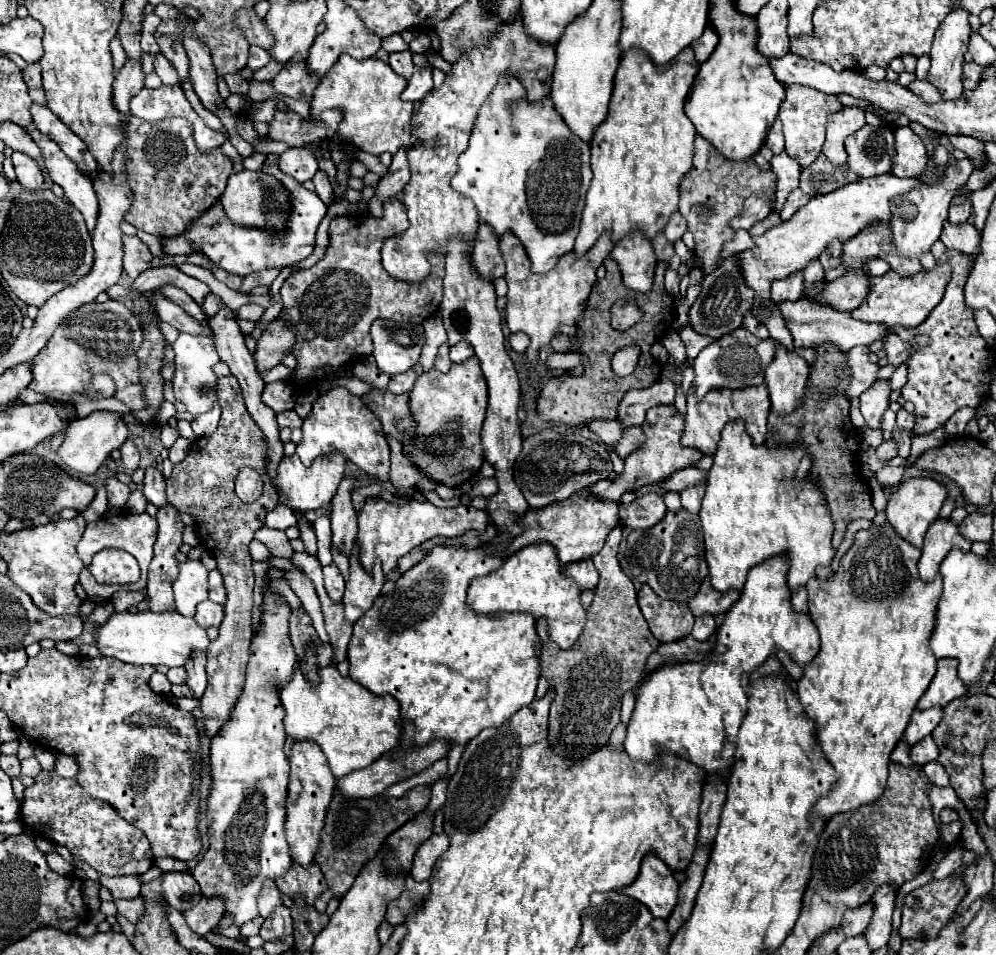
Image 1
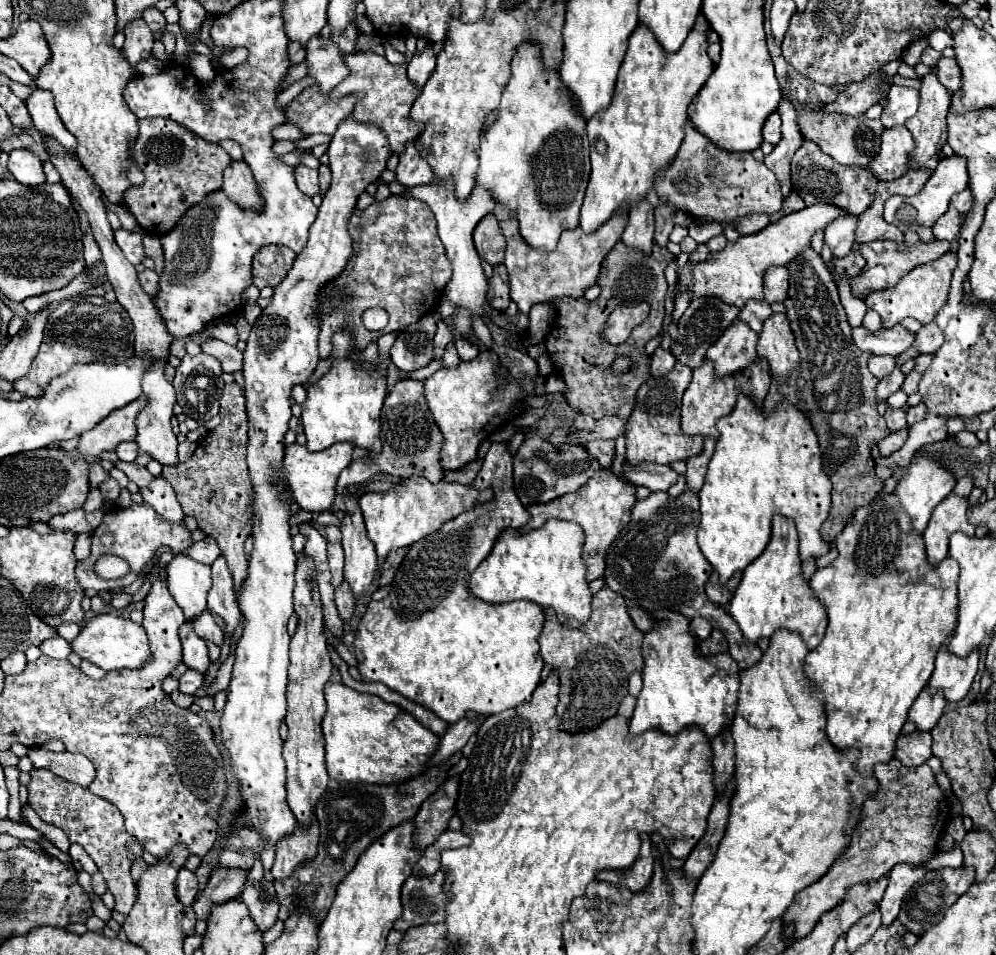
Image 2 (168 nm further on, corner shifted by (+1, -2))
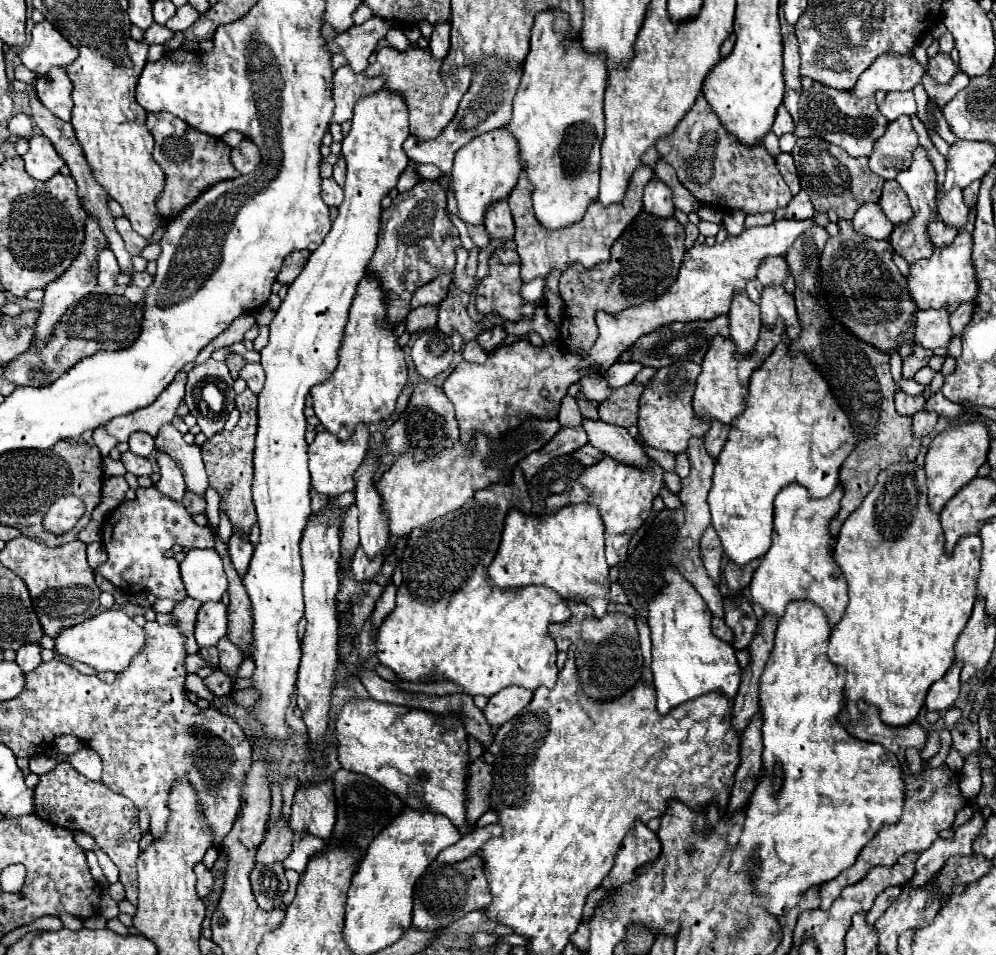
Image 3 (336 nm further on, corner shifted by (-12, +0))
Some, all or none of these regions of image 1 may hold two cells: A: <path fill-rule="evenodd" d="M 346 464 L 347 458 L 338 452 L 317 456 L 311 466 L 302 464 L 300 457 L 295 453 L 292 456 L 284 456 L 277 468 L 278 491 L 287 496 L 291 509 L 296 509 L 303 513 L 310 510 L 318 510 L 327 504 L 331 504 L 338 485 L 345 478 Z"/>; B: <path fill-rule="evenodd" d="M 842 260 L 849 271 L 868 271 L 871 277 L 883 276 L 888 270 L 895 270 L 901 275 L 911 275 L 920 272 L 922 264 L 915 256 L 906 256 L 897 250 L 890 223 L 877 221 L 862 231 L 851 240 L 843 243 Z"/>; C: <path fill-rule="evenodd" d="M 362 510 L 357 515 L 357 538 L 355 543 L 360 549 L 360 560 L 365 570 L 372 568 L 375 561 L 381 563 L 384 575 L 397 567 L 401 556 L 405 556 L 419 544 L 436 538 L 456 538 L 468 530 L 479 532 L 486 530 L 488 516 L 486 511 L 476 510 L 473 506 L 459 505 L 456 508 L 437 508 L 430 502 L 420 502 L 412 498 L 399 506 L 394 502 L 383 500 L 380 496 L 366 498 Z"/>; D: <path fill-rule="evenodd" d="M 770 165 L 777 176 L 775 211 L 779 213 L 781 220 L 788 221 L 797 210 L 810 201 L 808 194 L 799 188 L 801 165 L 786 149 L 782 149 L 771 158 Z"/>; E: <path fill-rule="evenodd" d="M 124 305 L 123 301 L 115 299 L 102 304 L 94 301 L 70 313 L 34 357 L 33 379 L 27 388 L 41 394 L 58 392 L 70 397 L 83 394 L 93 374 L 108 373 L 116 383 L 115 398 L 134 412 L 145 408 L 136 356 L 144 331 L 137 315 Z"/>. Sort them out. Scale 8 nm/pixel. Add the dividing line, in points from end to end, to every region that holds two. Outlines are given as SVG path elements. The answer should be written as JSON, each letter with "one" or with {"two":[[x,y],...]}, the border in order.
{"A":"one","B":{"two":[[891,269],[881,257],[871,256],[865,264],[867,270]]},"C":"one","D":{"two":[[798,187],[787,196],[779,213]]},"E":"one"}

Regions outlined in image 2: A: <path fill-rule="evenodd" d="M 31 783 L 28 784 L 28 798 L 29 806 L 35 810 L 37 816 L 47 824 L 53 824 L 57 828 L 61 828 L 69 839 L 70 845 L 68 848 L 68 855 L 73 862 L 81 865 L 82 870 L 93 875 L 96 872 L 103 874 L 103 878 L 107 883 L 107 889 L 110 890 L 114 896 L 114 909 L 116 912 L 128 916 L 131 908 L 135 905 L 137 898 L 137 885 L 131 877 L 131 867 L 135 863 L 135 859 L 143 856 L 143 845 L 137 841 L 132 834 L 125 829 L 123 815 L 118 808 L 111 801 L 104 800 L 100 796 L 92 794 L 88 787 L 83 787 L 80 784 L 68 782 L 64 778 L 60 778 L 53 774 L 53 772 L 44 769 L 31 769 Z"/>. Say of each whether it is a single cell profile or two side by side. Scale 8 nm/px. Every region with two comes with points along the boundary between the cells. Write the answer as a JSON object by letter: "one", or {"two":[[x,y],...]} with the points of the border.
{"A":{"two":[[70,844],[78,843],[99,870]]}}

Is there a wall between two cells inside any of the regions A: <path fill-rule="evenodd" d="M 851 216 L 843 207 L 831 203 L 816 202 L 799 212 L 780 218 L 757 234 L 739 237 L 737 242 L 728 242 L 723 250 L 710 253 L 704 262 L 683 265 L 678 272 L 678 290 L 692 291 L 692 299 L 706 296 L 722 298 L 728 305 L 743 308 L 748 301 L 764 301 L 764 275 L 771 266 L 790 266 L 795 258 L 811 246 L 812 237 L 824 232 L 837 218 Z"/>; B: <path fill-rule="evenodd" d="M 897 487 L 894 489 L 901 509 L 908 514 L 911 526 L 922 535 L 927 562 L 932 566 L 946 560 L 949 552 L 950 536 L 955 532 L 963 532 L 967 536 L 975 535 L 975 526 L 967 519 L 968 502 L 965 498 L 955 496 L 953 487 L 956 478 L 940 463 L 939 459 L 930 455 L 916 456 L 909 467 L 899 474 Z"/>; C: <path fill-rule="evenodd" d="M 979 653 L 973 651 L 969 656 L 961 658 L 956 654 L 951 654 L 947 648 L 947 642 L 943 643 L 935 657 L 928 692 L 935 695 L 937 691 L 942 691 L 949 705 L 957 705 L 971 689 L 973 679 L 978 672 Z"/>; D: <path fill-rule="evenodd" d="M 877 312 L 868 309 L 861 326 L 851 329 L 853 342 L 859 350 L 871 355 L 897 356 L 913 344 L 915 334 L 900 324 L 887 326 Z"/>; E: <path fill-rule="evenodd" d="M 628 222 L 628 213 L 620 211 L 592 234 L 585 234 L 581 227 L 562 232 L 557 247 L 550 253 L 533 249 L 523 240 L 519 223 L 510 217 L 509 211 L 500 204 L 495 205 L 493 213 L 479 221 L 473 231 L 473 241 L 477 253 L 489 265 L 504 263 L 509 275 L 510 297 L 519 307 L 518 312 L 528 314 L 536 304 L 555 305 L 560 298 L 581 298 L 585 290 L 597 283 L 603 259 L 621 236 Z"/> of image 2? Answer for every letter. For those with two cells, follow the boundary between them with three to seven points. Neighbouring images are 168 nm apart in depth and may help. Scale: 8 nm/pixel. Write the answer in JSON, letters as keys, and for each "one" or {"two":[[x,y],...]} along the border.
{"A":"one","B":{"two":[[952,493],[931,512],[922,535]]},"C":"one","D":{"two":[[861,326],[872,331],[886,327]]},"E":{"two":[[493,213],[505,241],[504,262]]}}

